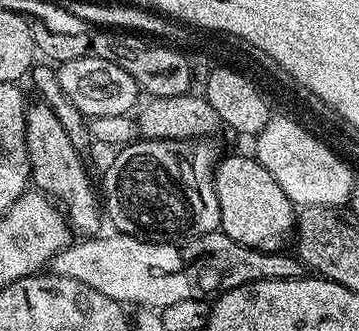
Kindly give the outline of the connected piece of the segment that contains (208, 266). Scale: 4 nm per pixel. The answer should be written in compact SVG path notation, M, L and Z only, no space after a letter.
M217 229L200 235L197 239L183 241L157 241L154 239L139 239L137 235L101 234L99 237L84 237L73 241L68 247L59 251L51 261L51 274L70 277L74 281L82 281L82 285L90 285L90 289L98 289L106 297L110 297L121 305L136 303L139 308L151 307L163 309L175 305L177 301L191 299L207 300L223 292L234 289L238 285L246 285L263 279L302 279L306 268L299 258L293 254L279 251L259 251L250 249L238 241L234 241Z

